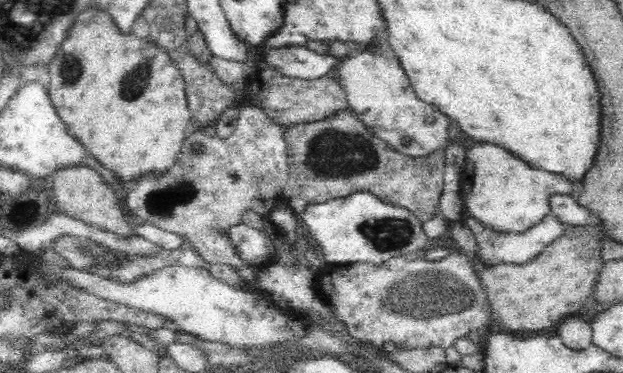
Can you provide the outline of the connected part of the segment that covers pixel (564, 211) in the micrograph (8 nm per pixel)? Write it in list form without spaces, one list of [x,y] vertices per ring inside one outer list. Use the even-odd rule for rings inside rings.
[[[555,194],[549,204],[549,214],[556,217],[565,226],[590,225],[593,214],[579,205],[576,195]]]

